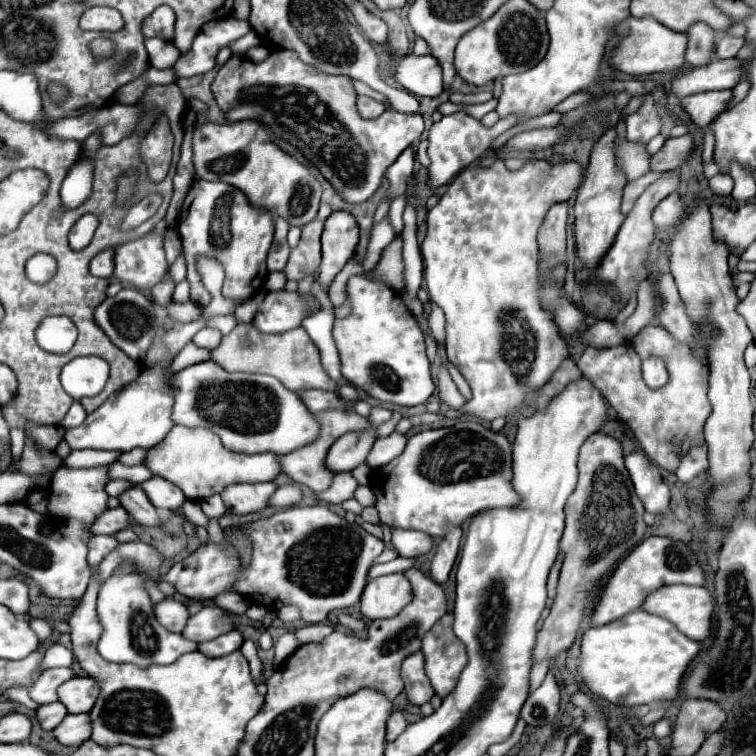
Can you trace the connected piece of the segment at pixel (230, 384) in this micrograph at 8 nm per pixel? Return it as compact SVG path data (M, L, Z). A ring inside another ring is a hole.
M202 362L202 364L212 364L212 366L188 366L174 376L170 382L174 386L174 410L172 410L172 420L176 424L188 426L188 428L210 428L214 434L222 438L222 444L230 450L238 452L276 452L280 456L302 448L318 436L318 420L314 420L314 414L306 410L306 404L302 404L302 398L298 392L288 390L280 380L266 376L266 374L248 374L248 372L236 372L230 374L224 368L218 368L218 364Z

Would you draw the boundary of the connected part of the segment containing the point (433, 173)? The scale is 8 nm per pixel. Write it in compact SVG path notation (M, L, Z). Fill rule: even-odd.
M466 112L450 114L450 116L444 116L440 122L436 122L430 128L430 136L428 136L428 142L430 142L428 156L432 160L432 164L428 166L430 188L438 188L438 186L448 184L460 170L464 170L474 160L482 158L490 150L492 140L496 138L494 132L506 132L506 128L486 128L480 120L474 120Z

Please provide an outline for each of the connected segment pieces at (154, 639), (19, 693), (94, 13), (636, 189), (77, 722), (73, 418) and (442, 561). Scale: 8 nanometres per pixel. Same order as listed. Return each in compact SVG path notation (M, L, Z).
M122 564L98 592L98 618L102 624L102 636L98 640L98 652L108 662L130 662L140 668L152 664L172 664L186 652L196 650L196 642L168 632L154 620L152 602L146 592L146 578L132 566Z
M23 687L10 688L6 693L3 694L3 697L7 700L21 703L32 710L36 710L36 708L39 706L30 698L27 689Z
M88 8L80 18L84 31L113 32L113 23L123 20L120 13L112 8Z
M648 172L648 174L640 176L638 180L632 180L632 182L628 182L628 184L624 186L624 200L622 200L622 212L624 212L624 214L628 214L628 212L632 210L634 202L636 202L638 196L640 196L640 192L642 192L648 184L652 184L658 176L660 176L660 172Z
M68 714L58 728L54 728L54 736L64 746L80 746L92 734L90 716L88 714Z
M74 402L72 404L72 408L68 410L68 414L66 414L66 418L62 420L62 426L64 428L76 428L76 426L80 426L84 420L86 420L86 410L78 404L78 402Z
M448 528L446 536L440 540L440 544L436 548L430 572L438 584L448 580L448 574L456 562L456 556L458 556L460 538L462 538L462 528Z

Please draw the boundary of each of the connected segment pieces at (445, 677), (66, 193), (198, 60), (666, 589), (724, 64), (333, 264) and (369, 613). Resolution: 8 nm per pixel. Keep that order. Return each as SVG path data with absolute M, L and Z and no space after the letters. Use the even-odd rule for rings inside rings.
M452 614L442 616L424 636L422 652L426 660L426 676L430 678L434 692L440 698L446 698L454 690L454 684L468 662L464 644L452 632Z
M90 136L88 140L84 140L84 156L78 160L78 164L74 164L66 176L66 180L62 182L62 202L66 208L76 208L80 206L92 190L92 154L102 146L98 136Z
M233 16L210 20L196 34L192 48L178 58L174 64L174 72L178 78L188 78L196 74L206 74L216 64L216 54L222 47L243 37L251 31L246 20L238 20Z
M672 584L662 586L654 590L650 596L646 596L642 610L648 614L662 616L670 620L682 634L686 634L692 640L704 640L710 632L710 618L714 610L714 598L704 586L686 586L686 584Z
M714 58L710 64L702 68L692 68L682 72L672 80L670 92L678 98L708 92L708 90L726 90L734 88L742 78L742 62L738 58L718 60Z
M334 212L322 232L322 262L318 268L320 284L324 290L330 288L334 276L350 262L356 254L360 230L354 218L346 212Z
M386 574L374 578L364 588L360 614L368 620L394 618L412 600L412 588L404 574Z

